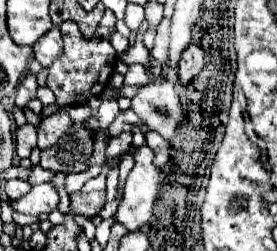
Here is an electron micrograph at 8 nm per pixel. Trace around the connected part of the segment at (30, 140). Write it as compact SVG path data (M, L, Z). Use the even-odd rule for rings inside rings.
M24 124L16 130L16 152L20 158L28 158L36 148L36 128L32 124Z

